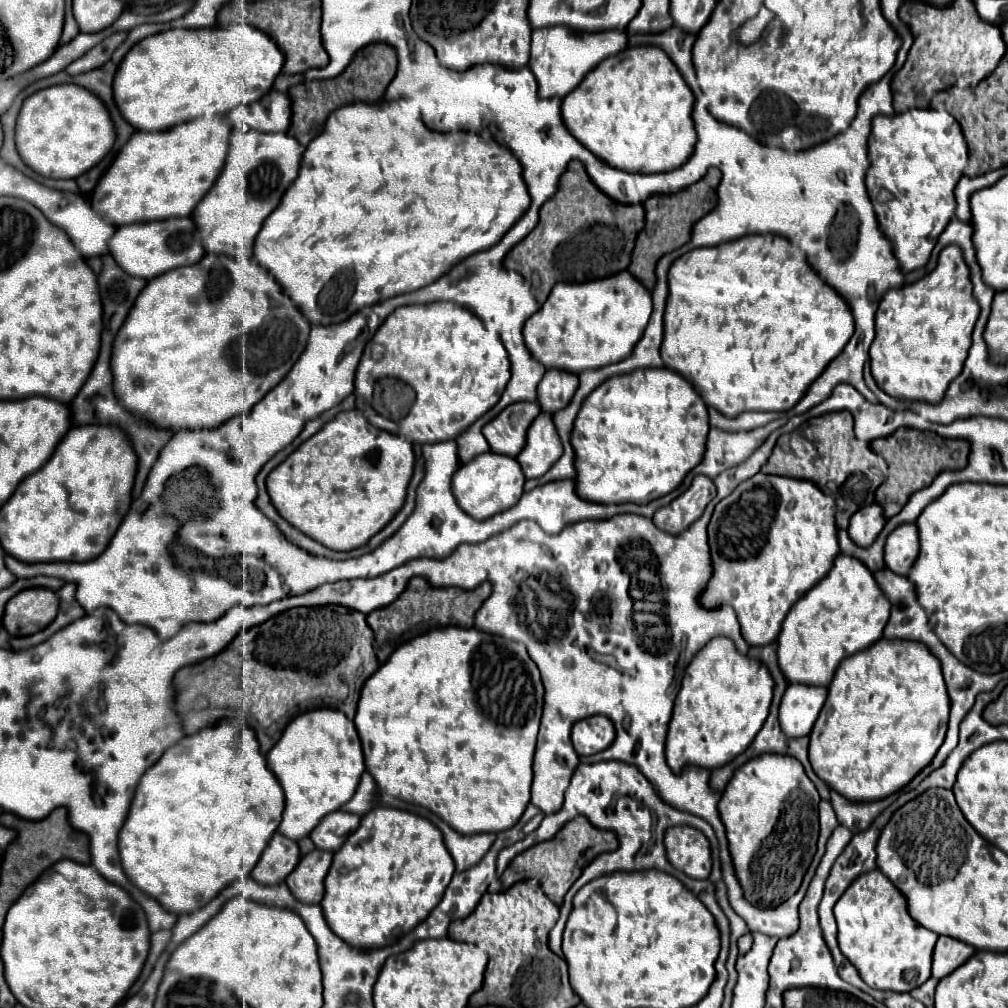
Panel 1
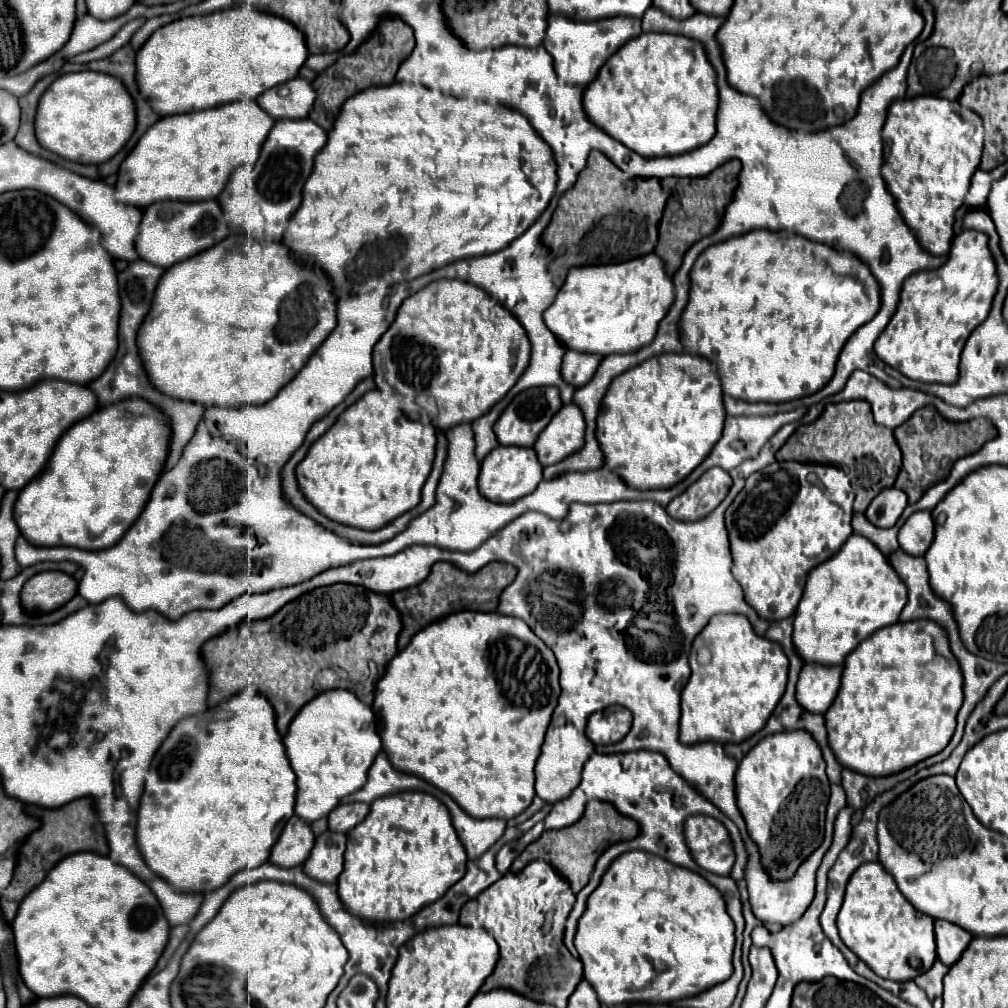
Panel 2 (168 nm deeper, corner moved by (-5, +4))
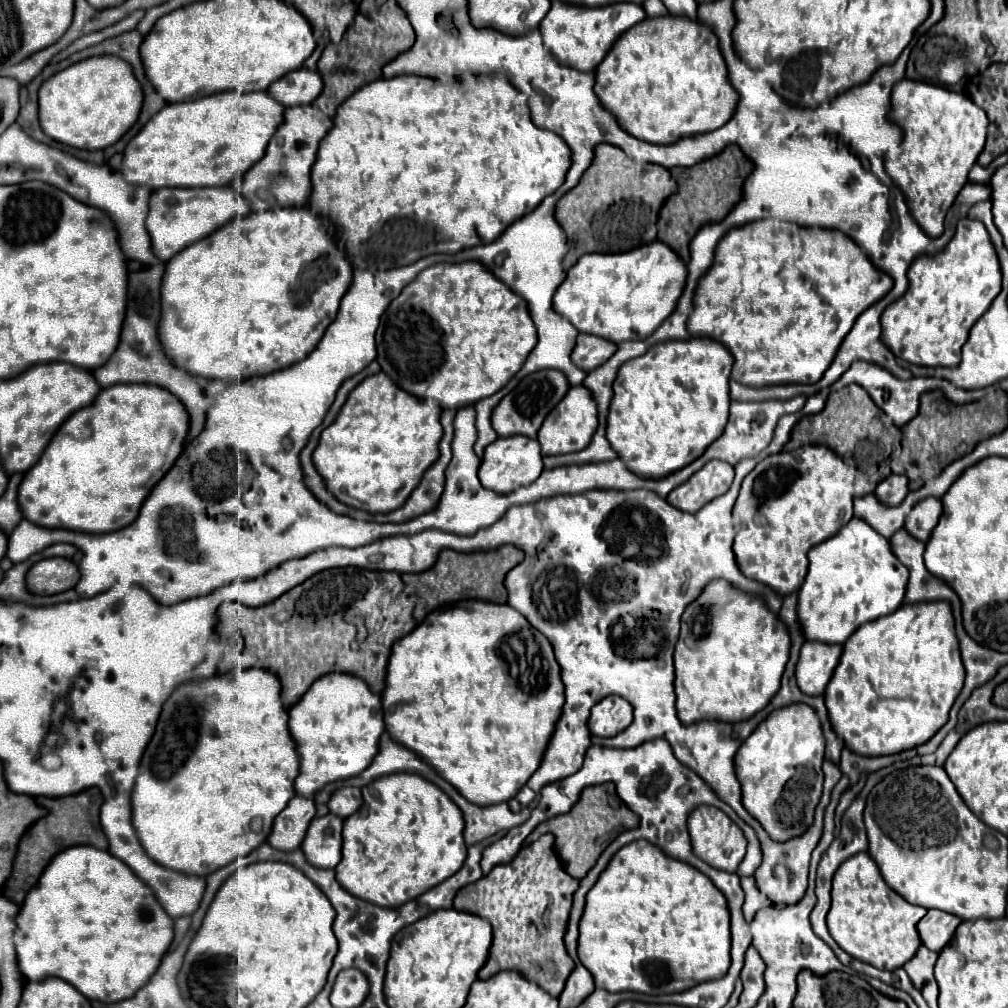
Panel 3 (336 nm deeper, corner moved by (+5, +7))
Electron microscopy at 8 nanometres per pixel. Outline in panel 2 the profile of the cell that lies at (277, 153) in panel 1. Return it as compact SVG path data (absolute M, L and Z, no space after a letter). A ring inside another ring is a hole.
M278 119L270 129L270 135L262 143L260 157L250 169L246 165L238 167L230 175L222 195L218 195L218 205L226 215L230 235L236 233L262 233L266 241L280 239L290 215L300 205L302 185L312 171L316 153L326 145L326 131L310 119Z

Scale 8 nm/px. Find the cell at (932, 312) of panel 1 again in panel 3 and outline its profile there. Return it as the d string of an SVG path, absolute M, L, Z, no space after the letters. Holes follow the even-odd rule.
M962 218L954 238L934 256L918 256L908 270L908 292L882 314L884 342L900 358L920 366L956 366L970 328L1002 290L1002 272L990 236L978 220Z

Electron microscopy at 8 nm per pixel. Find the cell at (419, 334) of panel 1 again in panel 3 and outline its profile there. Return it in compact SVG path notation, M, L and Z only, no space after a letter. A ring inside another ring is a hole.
M478 260L458 264L444 262L420 272L418 278L390 302L376 332L376 360L380 362L382 372L414 396L438 402L442 408L462 408L476 404L506 386L508 380L522 368L536 342L538 334L530 318L528 304L522 296L498 280L488 266Z

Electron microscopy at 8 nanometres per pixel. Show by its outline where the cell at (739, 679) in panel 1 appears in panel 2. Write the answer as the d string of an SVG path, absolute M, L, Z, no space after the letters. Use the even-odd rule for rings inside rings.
M714 615L692 643L690 681L680 701L680 743L742 743L758 733L784 695L788 659L778 643L758 637L744 615Z

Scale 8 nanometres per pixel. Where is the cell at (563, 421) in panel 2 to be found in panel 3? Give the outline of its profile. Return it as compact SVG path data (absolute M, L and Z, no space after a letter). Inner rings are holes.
M582 384L572 386L568 390L568 396L564 396L564 400L556 404L556 408L552 408L552 412L548 414L548 420L544 420L538 432L542 456L572 454L572 452L584 450L590 444L596 428L598 428L598 416L596 416L596 400L592 400L592 392L588 392L588 388L584 388Z

